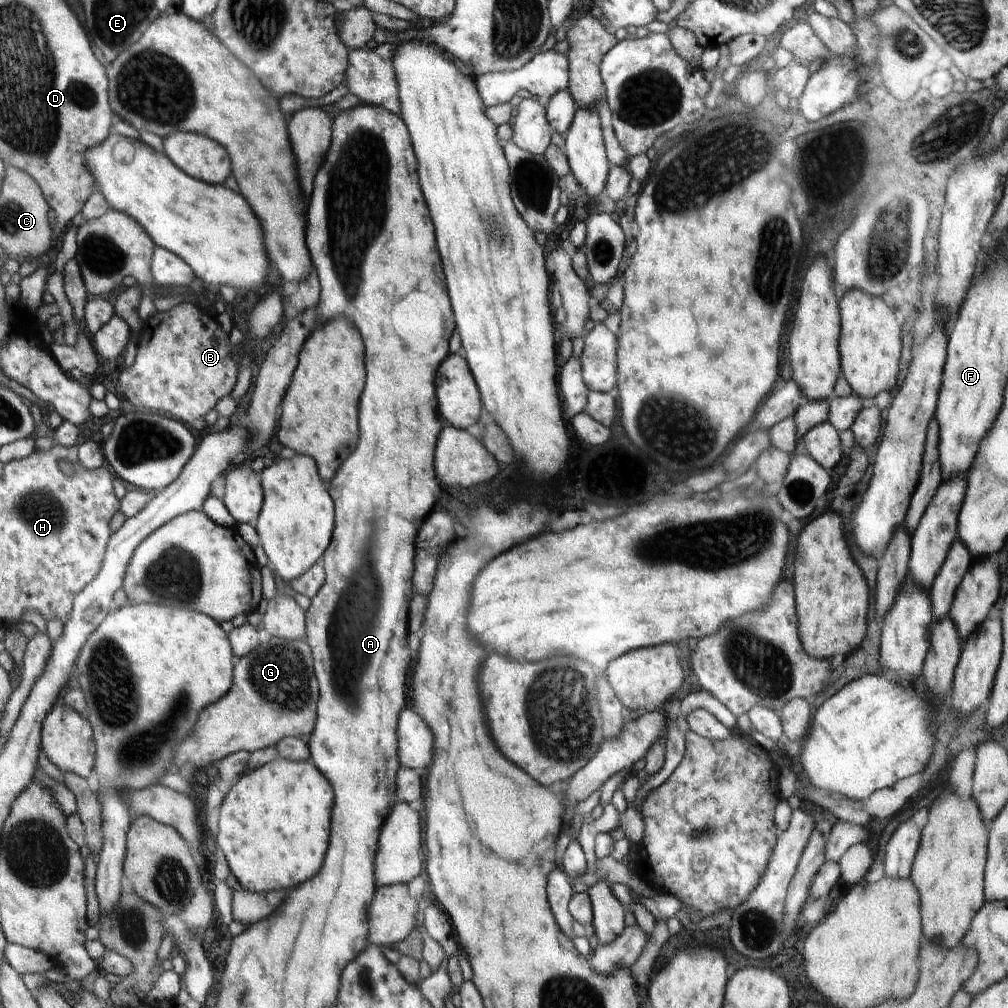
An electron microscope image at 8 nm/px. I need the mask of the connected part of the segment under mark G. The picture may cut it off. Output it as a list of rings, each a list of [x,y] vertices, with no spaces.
[[[272,637],[269,643],[261,643],[252,652],[236,662],[233,688],[224,697],[208,705],[199,714],[196,730],[192,738],[180,744],[176,750],[176,766],[192,764],[198,769],[210,770],[224,757],[234,752],[266,749],[274,747],[284,736],[302,736],[310,734],[316,720],[316,702],[318,702],[318,682],[312,664],[311,647],[304,641],[291,641]]]

